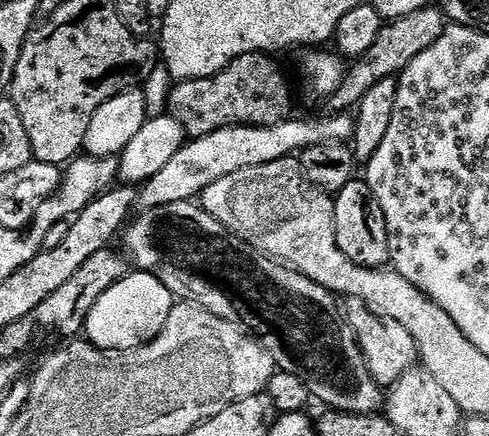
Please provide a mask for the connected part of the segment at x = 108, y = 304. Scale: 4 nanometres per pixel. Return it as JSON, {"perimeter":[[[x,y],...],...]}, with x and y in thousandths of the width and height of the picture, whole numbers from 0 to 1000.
{"perimeter":[[[272,622],[235,649],[227,667],[211,667],[211,677],[202,677],[202,695],[186,704],[186,722],[174,734],[172,771],[196,800],[288,800],[337,757],[356,702],[354,672],[323,635],[311,626]]]}

